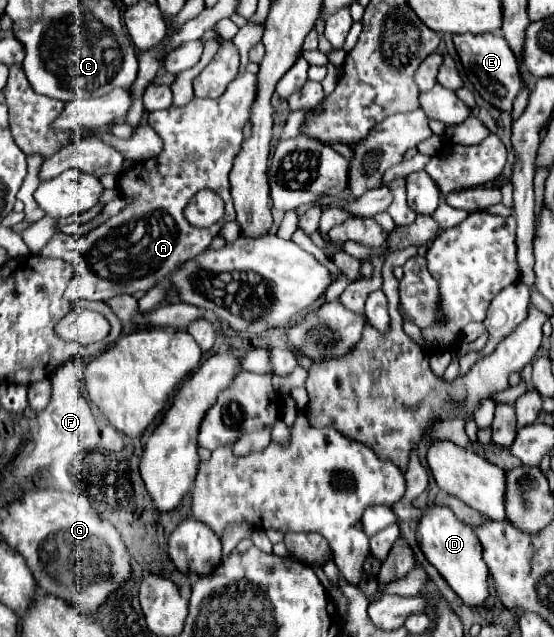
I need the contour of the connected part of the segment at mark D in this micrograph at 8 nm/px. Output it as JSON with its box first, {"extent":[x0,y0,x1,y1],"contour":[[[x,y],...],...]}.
{"extent":[416,505,488,607],"contour":[[[430,505],[416,525],[416,541],[426,555],[426,559],[440,571],[446,583],[454,589],[454,593],[472,607],[478,607],[488,597],[488,567],[482,559],[480,541],[476,539],[476,531],[466,523],[460,523],[456,515],[452,515],[450,507]]]}

